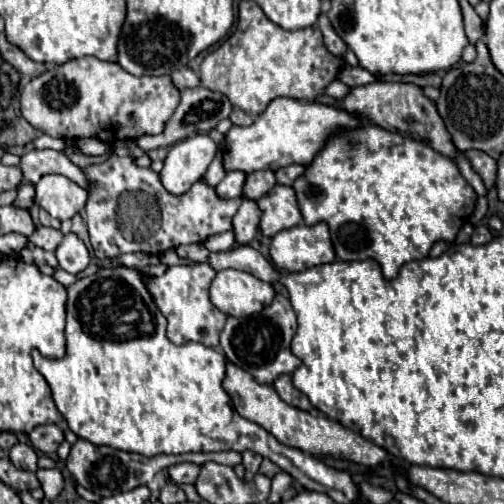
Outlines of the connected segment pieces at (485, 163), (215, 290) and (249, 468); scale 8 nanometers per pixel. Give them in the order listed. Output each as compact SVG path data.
M469 150L469 152L465 152L465 158L471 162L473 170L481 176L485 188L491 188L495 184L497 162L491 156L487 156L485 152L481 152L481 150Z
M219 270L211 282L211 302L227 316L245 318L271 304L275 290L271 284L243 270Z
M245 452L243 454L243 466L245 466L245 480L251 480L251 476L257 474L259 464L261 464L261 456L255 452Z

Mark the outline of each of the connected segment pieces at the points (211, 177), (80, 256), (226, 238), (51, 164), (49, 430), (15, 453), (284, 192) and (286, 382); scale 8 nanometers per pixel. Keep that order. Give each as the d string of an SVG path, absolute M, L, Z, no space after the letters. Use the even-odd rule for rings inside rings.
M219 148L217 158L209 164L209 168L207 168L207 172L205 172L203 180L205 180L209 186L217 186L217 184L223 180L223 176L225 176L225 174L227 174L227 172L221 168L221 148Z
M65 234L63 242L55 250L55 256L57 256L59 266L63 270L71 272L71 274L83 272L91 262L91 256L89 256L87 248L85 248L83 240L77 234Z
M223 232L223 234L209 236L203 244L205 244L209 250L229 250L229 248L233 248L233 246L235 246L233 232Z
M33 150L33 152L21 156L19 168L23 170L23 178L27 184L37 184L37 180L45 174L63 174L85 190L89 190L89 186L91 186L85 172L79 166L75 166L63 152Z
M41 424L41 426L37 426L37 428L31 430L29 438L31 438L33 448L41 450L43 454L57 452L59 444L65 440L63 430L57 424Z
M15 444L9 452L9 460L13 462L15 468L19 470L31 470L37 472L37 454L31 446L27 444Z
M273 186L261 200L257 200L257 206L263 212L259 220L259 232L267 238L301 224L295 192L289 186Z
M289 374L279 376L273 386L275 386L275 390L277 390L277 394L281 396L283 402L287 402L287 404L291 404L291 406L295 406L295 408L301 408L301 410L311 410L309 398L293 386Z

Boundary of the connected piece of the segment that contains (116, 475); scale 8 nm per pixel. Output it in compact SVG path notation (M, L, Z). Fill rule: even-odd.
M79 438L69 452L67 458L67 470L71 472L71 476L75 478L77 484L81 484L83 488L99 494L99 496L115 496L121 492L129 492L137 486L149 484L153 480L153 476L157 472L161 472L163 468L169 468L171 464L179 464L179 462L193 462L193 464L205 464L205 462L217 462L217 464L225 464L225 466L237 466L241 464L241 454L239 452L189 452L189 454L179 454L179 456L167 456L167 454L159 454L153 458L145 458L141 454L133 454L133 452L123 452L111 446L95 446L83 438Z

